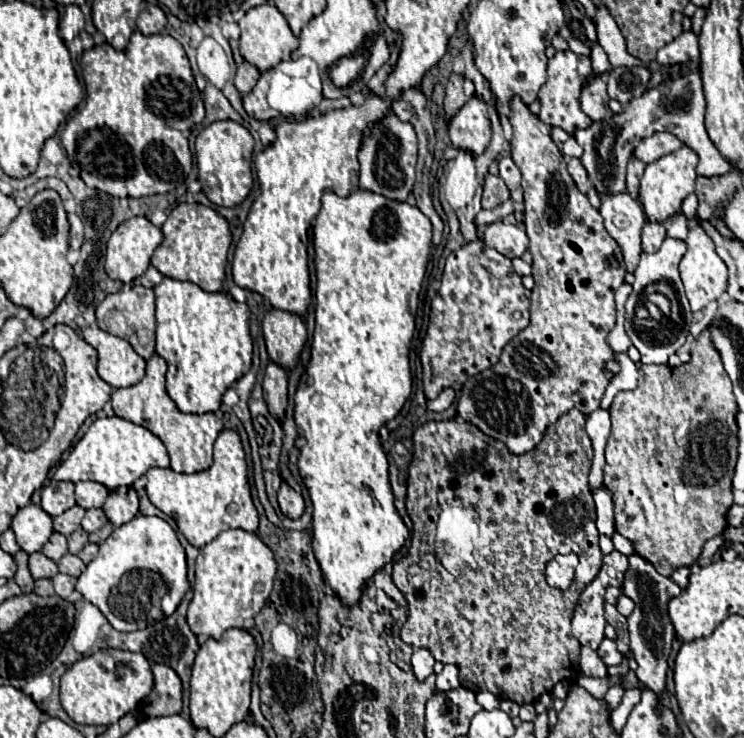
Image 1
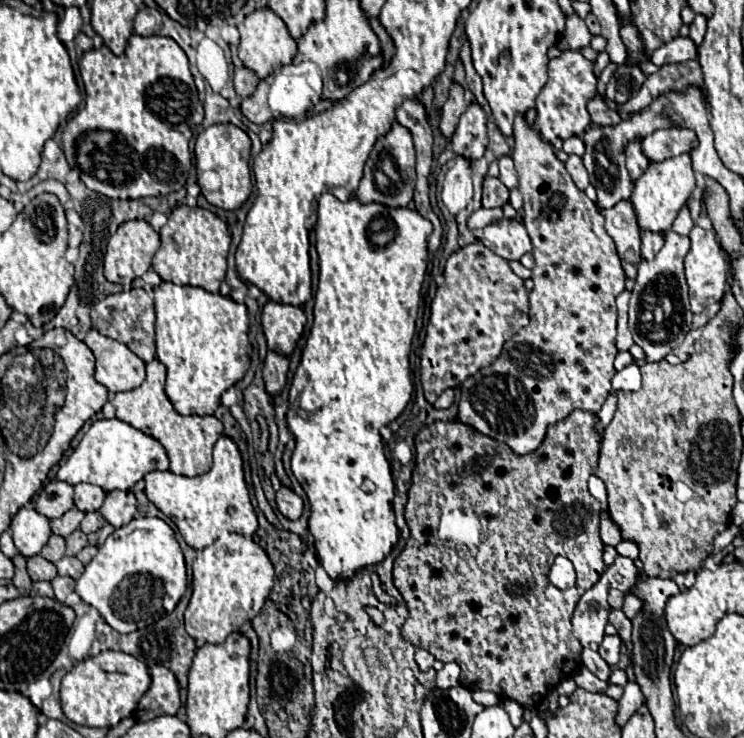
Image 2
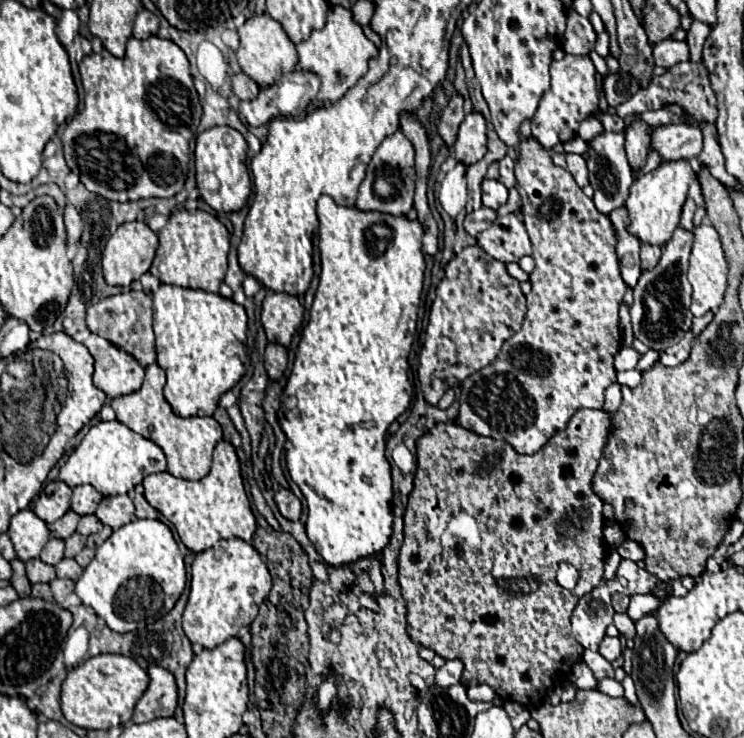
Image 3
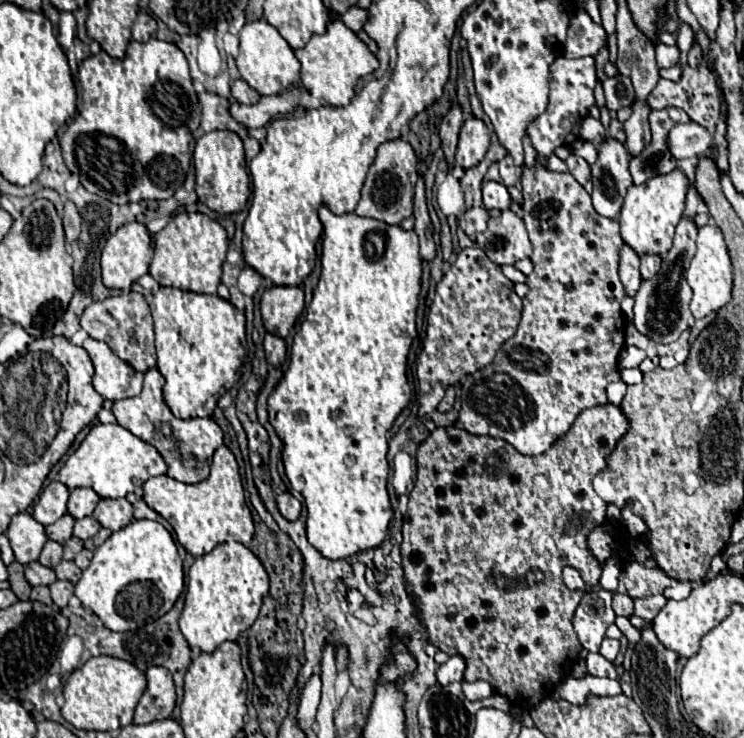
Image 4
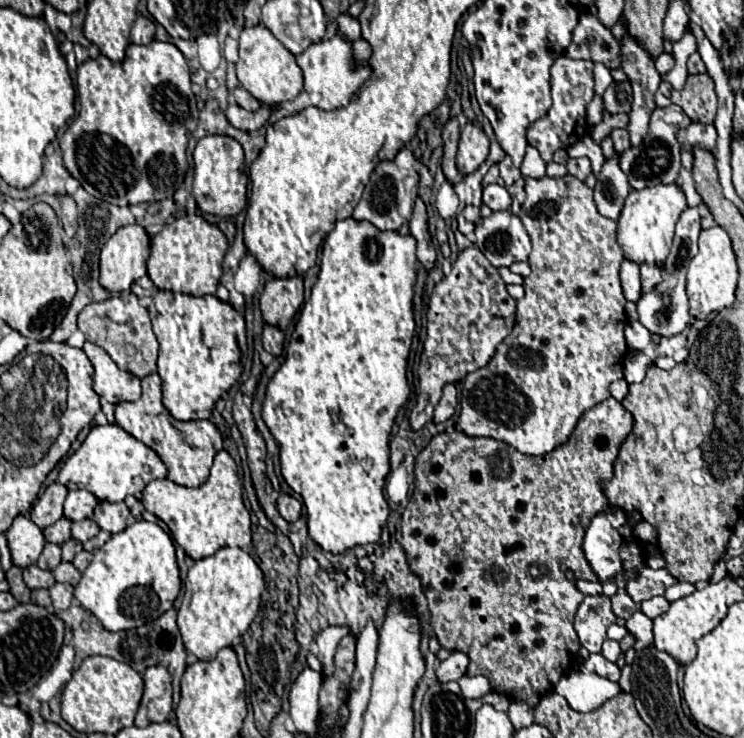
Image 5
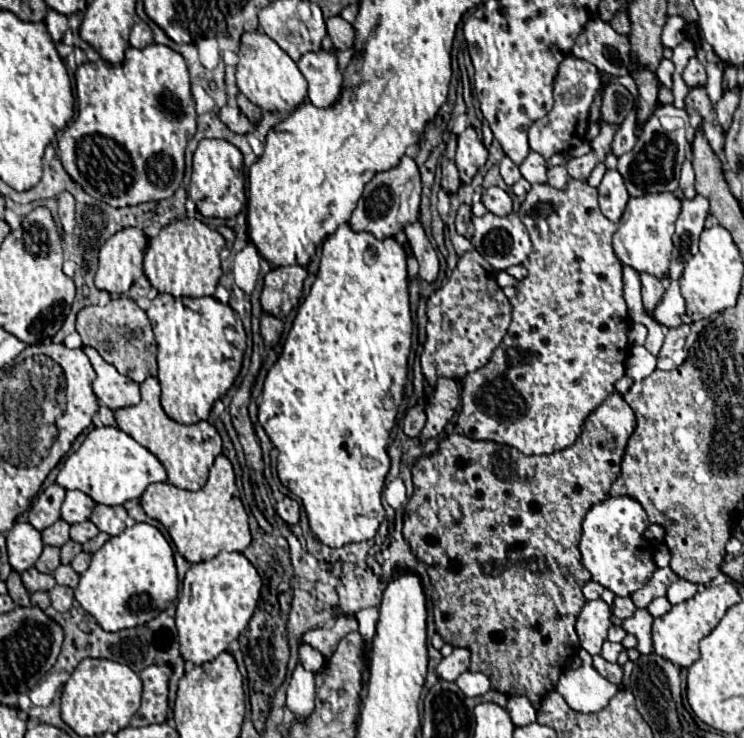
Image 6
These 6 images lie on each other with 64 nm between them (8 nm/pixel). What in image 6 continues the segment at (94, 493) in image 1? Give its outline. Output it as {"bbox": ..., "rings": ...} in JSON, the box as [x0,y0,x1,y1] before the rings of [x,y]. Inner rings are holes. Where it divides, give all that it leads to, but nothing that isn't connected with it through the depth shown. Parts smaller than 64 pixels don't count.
{"bbox":[62,492,94,524],"rings":[[[66,492],[66,498],[62,502],[62,520],[68,524],[80,524],[86,522],[94,510],[94,500],[86,496],[84,492]]]}

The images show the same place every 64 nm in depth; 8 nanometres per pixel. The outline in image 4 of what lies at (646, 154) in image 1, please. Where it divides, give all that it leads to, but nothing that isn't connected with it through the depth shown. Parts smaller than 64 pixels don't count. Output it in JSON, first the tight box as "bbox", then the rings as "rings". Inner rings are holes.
{"bbox":[668,122,712,160],"rings":[[[688,122],[688,124],[676,124],[670,130],[668,140],[670,140],[670,152],[680,160],[706,154],[706,150],[710,150],[712,134],[708,132],[708,128],[698,126],[696,122]]]}

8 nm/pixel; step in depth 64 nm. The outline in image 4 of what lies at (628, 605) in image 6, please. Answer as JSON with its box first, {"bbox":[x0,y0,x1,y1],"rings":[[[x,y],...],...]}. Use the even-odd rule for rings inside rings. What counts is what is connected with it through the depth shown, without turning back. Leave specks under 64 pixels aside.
{"bbox":[612,594,634,618],"rings":[[[614,594],[612,598],[612,608],[616,612],[616,616],[626,616],[630,618],[634,614],[634,600],[628,594]]]}

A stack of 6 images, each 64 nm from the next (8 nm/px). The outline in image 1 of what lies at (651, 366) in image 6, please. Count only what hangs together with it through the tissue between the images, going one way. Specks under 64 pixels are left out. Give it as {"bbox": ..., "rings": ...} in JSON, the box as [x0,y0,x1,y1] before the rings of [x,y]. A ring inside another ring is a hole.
{"bbox":[602,354,638,408],"rings":[[[616,354],[616,362],[620,364],[621,370],[608,385],[606,394],[602,398],[602,408],[606,408],[606,396],[616,396],[616,392],[620,392],[620,390],[636,390],[638,388],[638,368],[628,358],[628,354]]]}

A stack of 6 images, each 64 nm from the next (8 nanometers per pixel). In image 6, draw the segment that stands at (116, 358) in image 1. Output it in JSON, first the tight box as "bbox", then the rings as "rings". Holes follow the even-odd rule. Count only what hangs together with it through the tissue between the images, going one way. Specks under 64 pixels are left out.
{"bbox":[84,348,140,410],"rings":[[[86,348],[84,352],[96,370],[96,380],[92,388],[102,404],[106,404],[110,410],[118,410],[126,406],[136,406],[140,402],[140,390],[136,382],[122,376],[112,364],[104,362],[94,348]]]}

